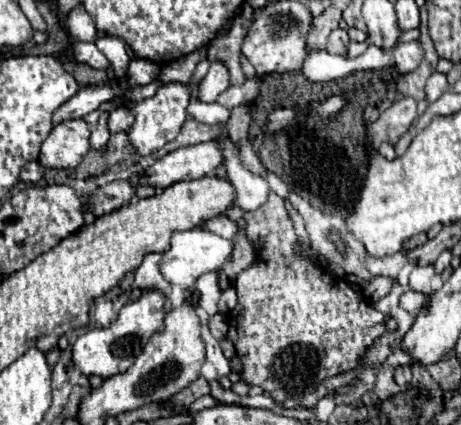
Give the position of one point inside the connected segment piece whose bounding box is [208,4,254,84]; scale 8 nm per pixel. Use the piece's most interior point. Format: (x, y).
(226, 49)

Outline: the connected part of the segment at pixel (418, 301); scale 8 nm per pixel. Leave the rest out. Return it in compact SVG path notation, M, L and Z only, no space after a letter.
M408 290L400 298L400 306L404 310L408 310L410 314L420 314L424 308L428 308L428 300L432 300L432 294L422 294L422 292Z

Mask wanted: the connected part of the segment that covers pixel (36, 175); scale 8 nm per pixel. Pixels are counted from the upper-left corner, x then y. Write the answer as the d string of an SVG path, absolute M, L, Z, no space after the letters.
M28 162L20 172L20 180L22 182L40 182L42 174L44 174L44 168L38 162Z

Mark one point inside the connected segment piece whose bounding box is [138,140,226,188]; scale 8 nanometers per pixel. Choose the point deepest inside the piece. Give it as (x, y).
(199, 160)

